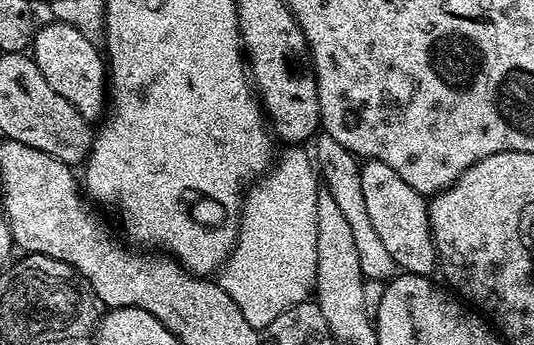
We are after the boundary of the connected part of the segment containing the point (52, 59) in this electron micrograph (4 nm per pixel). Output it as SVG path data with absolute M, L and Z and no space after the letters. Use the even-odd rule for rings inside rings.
M48 23L36 27L29 49L37 70L45 74L45 82L49 82L49 86L53 86L53 90L57 90L57 94L61 94L61 98L73 105L88 122L98 121L109 104L109 73L104 53L73 26Z

